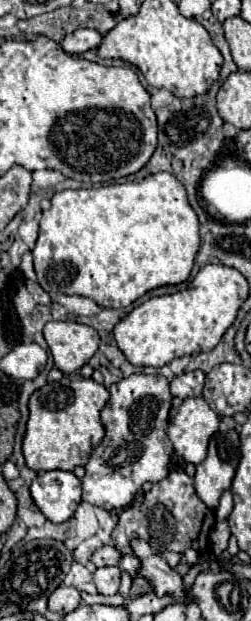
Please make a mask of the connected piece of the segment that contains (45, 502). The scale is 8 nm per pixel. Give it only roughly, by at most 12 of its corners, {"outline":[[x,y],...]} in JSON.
{"outline":[[39,472],[31,496],[51,522],[67,522],[81,502],[81,480]]}

